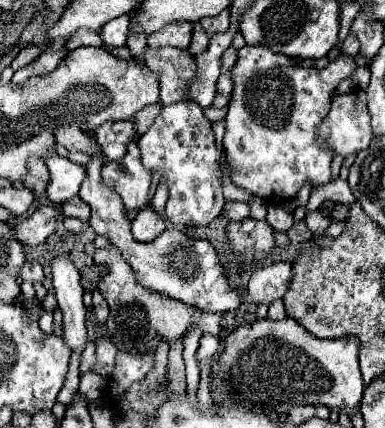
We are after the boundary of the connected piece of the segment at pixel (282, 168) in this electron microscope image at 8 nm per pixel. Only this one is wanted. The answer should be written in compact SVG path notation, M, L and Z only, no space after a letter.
M243 46L241 50L237 50L237 62L231 68L231 80L235 86L229 102L229 112L225 116L227 130L223 138L231 182L267 202L283 202L293 198L307 180L311 180L311 186L331 182L333 154L319 146L315 130L323 116L327 116L329 112L331 92L343 78L349 78L355 72L355 68L355 58L347 54L339 54L323 70L305 70L303 66L295 64L293 58L285 54L275 54L263 46Z

